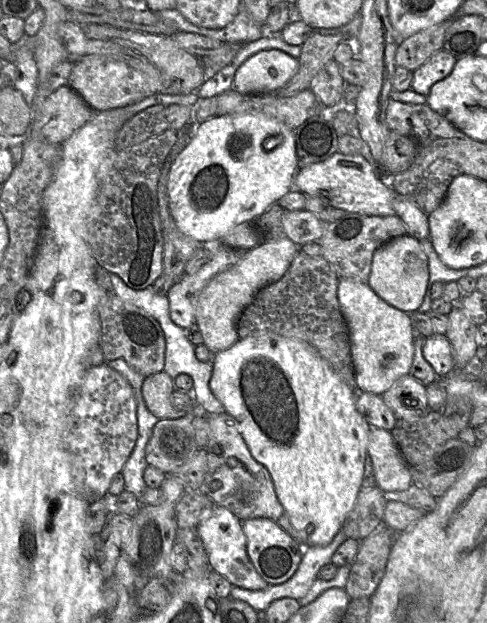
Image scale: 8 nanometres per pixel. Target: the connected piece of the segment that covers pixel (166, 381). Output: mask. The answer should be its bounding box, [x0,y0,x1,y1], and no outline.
[143,372,179,419]

